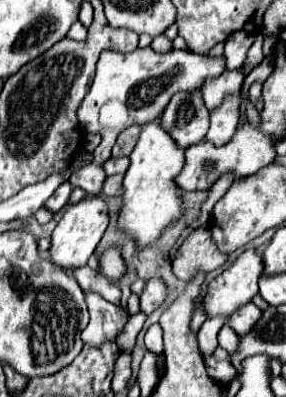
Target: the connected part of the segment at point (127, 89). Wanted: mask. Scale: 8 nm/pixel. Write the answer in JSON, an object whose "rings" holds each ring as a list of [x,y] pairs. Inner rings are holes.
{"rings":[[[136,48],[130,54],[104,52],[98,60],[98,70],[96,70],[94,82],[92,82],[88,94],[84,96],[84,100],[76,112],[80,128],[88,130],[88,132],[100,132],[102,144],[94,150],[94,162],[90,162],[84,168],[80,168],[78,172],[74,172],[70,176],[70,184],[74,188],[86,190],[86,194],[90,194],[90,196],[96,196],[102,192],[102,184],[106,180],[106,174],[100,168],[100,164],[104,164],[104,160],[112,158],[112,146],[114,146],[116,136],[118,136],[118,130],[108,130],[108,128],[98,124],[98,112],[106,102],[118,100],[126,106],[126,110],[128,110],[126,126],[152,122],[154,118],[158,118],[164,112],[172,94],[176,94],[180,90],[196,90],[202,86],[202,82],[206,78],[216,78],[222,72],[224,72],[224,58],[222,56],[206,58],[206,56],[200,56],[194,52],[184,52],[184,50],[156,54],[152,48]]]}

